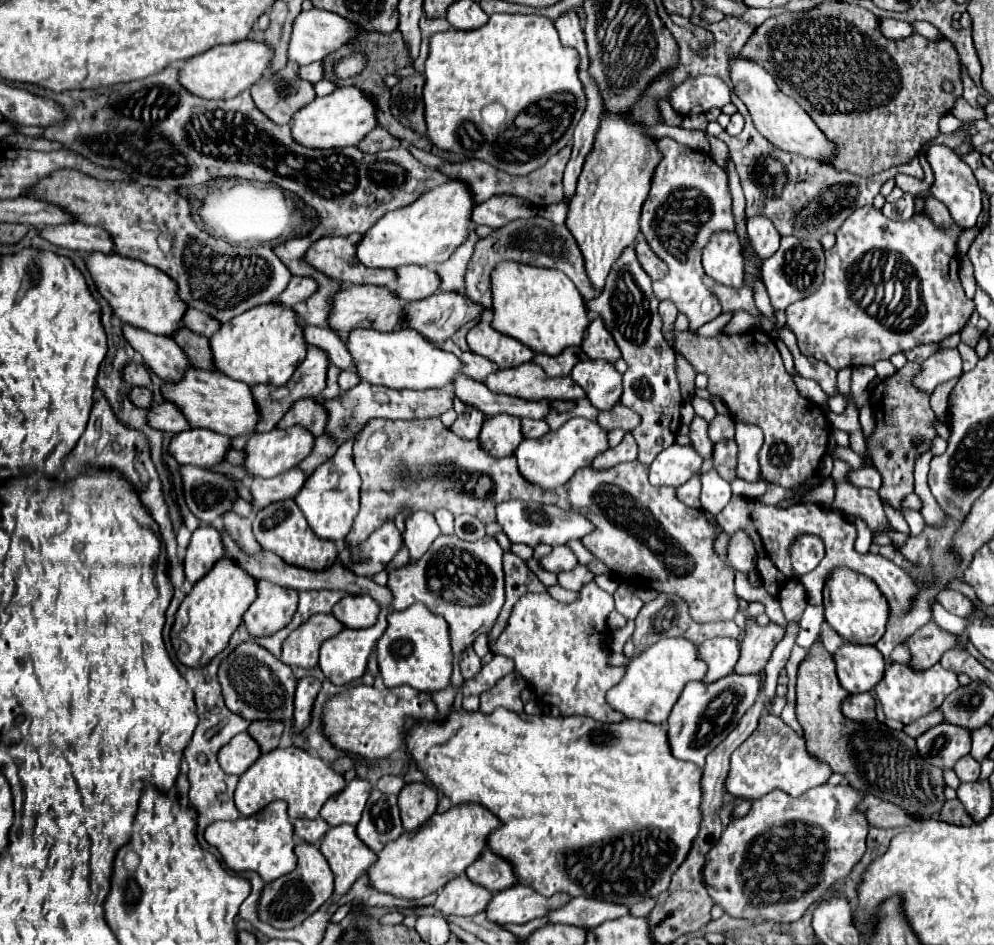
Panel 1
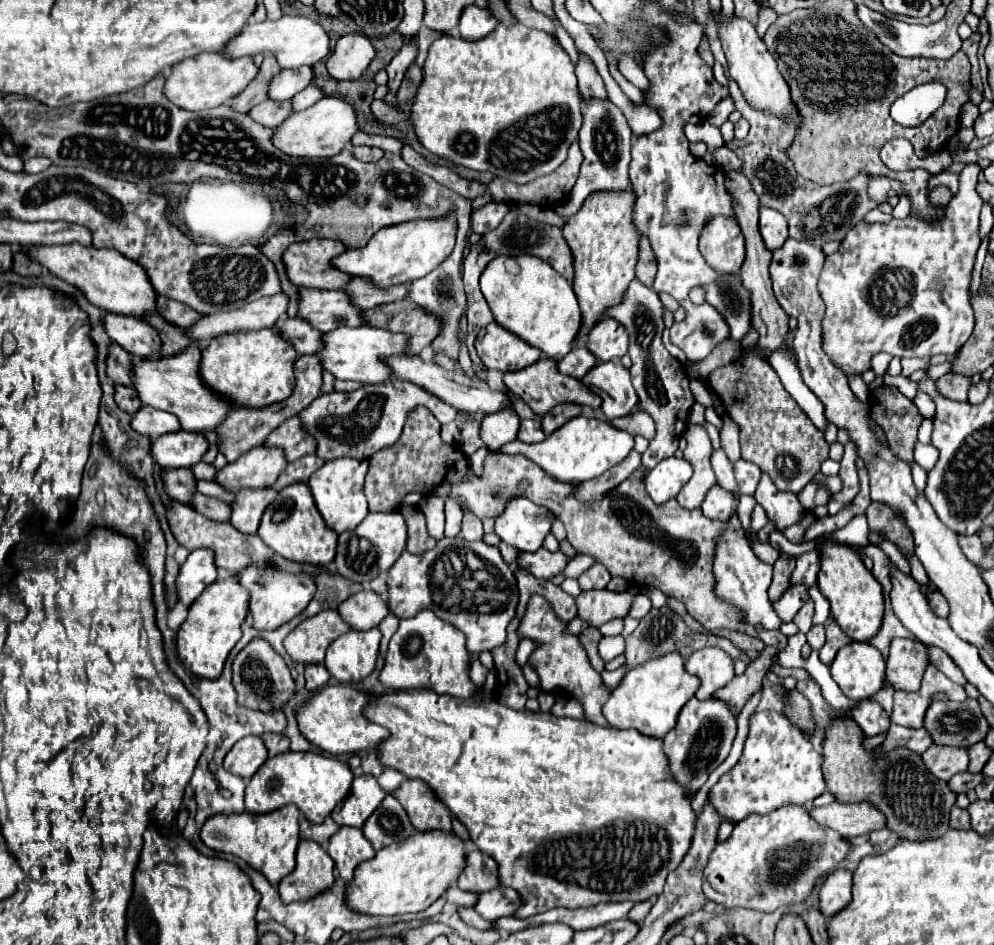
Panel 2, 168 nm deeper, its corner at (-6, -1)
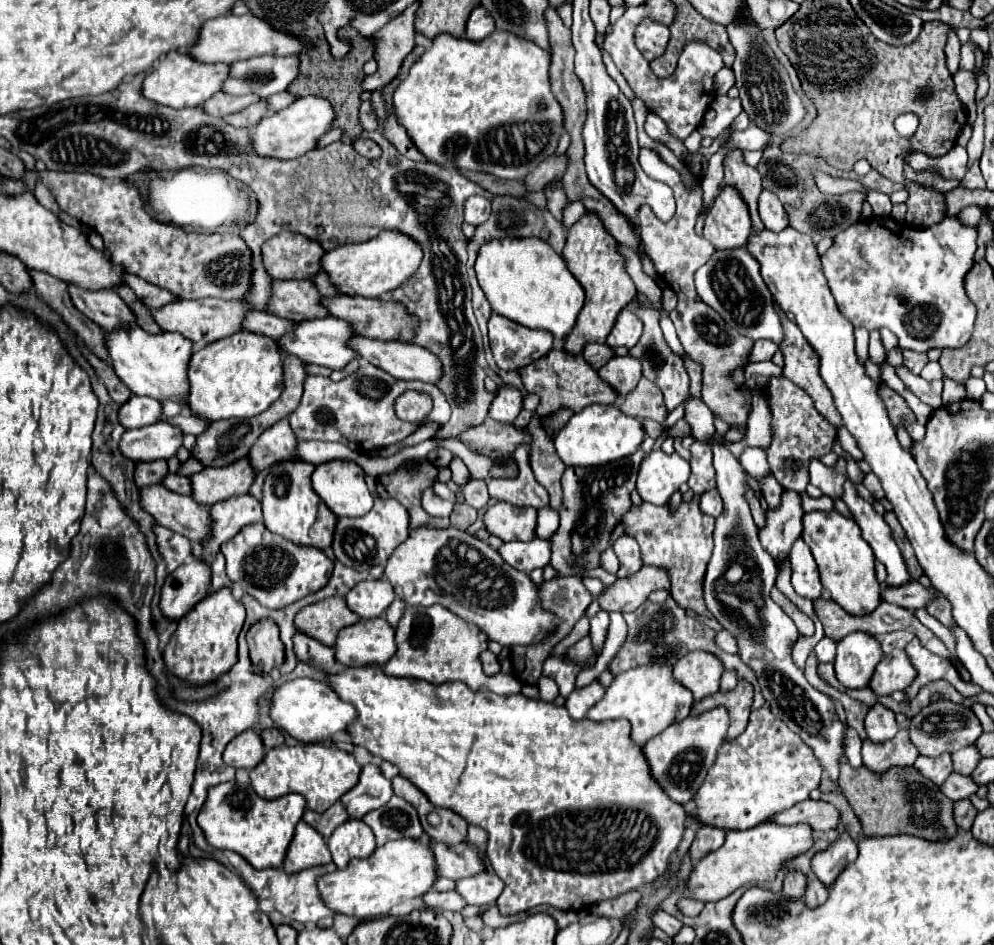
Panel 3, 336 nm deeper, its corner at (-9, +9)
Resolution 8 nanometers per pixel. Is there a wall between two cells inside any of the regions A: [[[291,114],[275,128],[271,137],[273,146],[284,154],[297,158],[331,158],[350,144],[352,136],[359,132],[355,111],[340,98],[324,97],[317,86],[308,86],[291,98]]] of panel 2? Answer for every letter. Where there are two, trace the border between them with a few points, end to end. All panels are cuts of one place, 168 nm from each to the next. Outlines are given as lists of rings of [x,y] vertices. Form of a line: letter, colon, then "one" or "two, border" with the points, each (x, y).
A: two, border (323, 97), (304, 109), (292, 112)

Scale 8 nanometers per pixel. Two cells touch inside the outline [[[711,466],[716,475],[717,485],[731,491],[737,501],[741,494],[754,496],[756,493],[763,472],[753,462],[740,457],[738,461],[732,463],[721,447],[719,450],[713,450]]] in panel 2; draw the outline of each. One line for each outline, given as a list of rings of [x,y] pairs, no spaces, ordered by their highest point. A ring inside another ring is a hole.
[[[722,447],[719,450],[713,450],[711,466],[716,475],[717,485],[724,488],[724,490],[731,491],[731,494],[735,495],[735,499],[738,501],[741,493],[734,475],[733,463],[730,462]]]
[[[740,457],[738,461],[733,463],[733,470],[740,493],[742,495],[754,496],[763,473],[760,471],[760,467]]]

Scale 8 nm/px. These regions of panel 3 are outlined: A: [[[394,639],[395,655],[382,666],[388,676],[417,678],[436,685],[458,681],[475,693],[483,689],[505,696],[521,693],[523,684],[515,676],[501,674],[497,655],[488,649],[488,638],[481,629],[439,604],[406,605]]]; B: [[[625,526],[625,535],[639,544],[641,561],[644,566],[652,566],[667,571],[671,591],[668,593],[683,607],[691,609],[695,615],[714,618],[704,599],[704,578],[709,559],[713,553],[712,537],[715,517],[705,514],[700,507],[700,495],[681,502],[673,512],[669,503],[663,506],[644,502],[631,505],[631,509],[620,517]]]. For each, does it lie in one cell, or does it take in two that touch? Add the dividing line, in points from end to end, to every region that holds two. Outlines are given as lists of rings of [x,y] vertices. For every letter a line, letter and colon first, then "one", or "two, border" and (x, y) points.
A: two, border (487, 649), (479, 655), (481, 668), (488, 674), (500, 673)
B: one

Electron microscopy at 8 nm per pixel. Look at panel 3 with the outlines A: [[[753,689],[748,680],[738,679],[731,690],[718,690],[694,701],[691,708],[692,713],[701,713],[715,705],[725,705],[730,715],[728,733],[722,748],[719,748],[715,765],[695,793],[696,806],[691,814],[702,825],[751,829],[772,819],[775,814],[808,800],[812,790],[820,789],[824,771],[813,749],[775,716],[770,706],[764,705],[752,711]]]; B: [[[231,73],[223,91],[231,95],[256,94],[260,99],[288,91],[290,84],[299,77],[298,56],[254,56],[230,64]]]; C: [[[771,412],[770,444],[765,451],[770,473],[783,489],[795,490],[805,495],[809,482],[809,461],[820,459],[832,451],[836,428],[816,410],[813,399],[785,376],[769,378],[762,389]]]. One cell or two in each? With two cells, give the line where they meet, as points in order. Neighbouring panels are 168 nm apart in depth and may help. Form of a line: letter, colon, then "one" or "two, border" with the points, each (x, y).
A: two, border (752, 711), (748, 716), (744, 730), (739, 735), (726, 739)
B: one
C: one

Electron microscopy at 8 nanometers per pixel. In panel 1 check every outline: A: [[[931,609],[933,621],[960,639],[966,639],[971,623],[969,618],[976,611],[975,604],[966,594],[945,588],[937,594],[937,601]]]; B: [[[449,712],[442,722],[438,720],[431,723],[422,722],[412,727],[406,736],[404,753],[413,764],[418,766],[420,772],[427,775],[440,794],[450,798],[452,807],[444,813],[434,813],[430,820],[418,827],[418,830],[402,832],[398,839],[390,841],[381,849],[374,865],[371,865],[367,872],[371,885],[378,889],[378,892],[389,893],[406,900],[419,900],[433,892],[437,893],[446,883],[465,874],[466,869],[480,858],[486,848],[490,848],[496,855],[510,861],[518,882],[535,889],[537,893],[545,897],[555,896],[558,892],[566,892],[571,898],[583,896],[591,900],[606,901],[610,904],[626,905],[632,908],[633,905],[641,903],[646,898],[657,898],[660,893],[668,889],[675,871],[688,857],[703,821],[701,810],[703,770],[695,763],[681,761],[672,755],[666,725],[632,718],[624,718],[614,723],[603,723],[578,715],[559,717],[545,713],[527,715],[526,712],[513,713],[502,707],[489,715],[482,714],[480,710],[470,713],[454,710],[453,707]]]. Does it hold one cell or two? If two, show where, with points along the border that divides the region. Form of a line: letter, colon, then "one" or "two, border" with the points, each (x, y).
A: two, border (936, 602), (939, 602), (950, 612), (968, 618)
B: two, border (452, 805), (474, 802), (483, 805), (499, 818), (501, 825), (488, 835), (489, 847)

